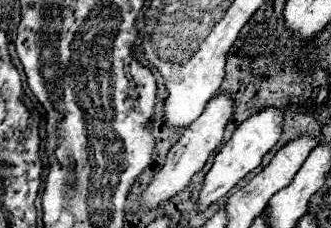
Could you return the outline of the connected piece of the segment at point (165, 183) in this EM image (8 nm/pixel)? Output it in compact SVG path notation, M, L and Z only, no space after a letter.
M227 94L209 100L209 104L205 106L205 112L197 120L193 120L193 124L187 126L187 130L181 134L181 138L177 140L177 144L169 150L163 168L153 176L153 180L149 182L149 186L145 188L145 192L141 194L141 198L139 198L139 208L141 210L159 208L161 202L171 200L181 190L185 190L185 186L189 184L189 180L193 178L193 174L199 172L205 166L209 154L221 144L223 130L225 130L225 124L229 122L231 114L233 114L233 100Z

